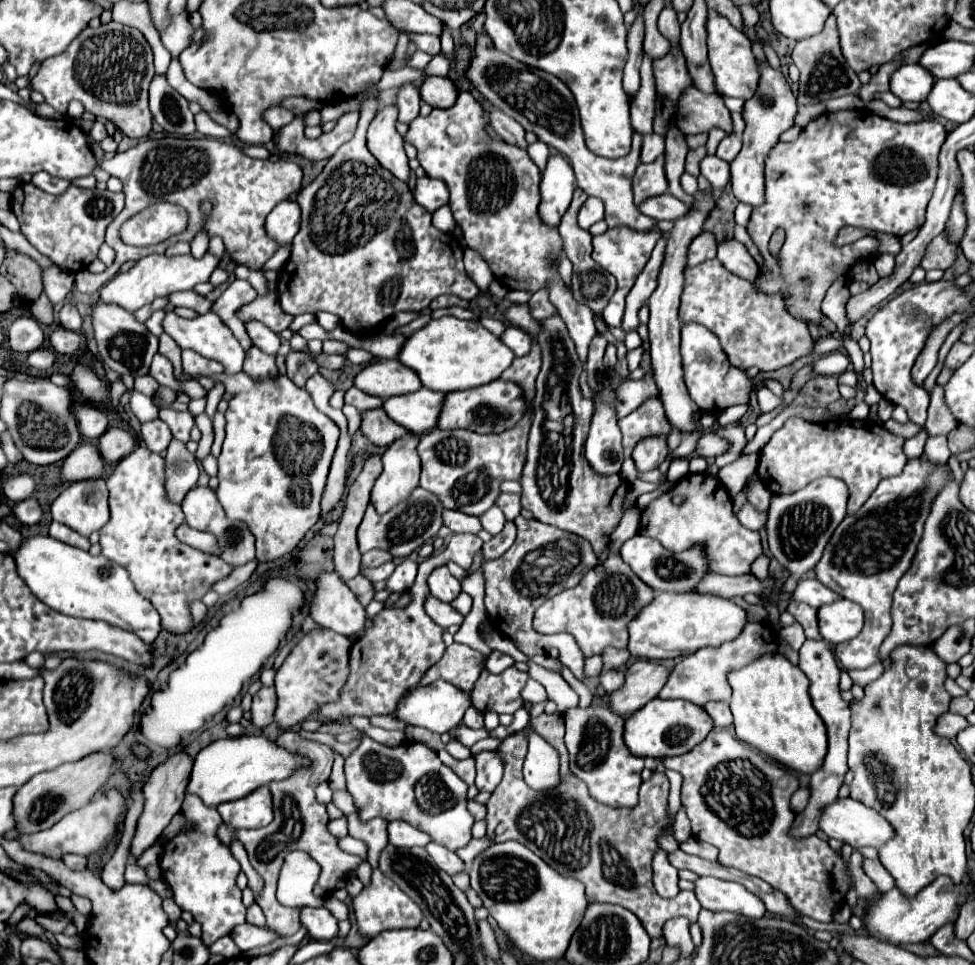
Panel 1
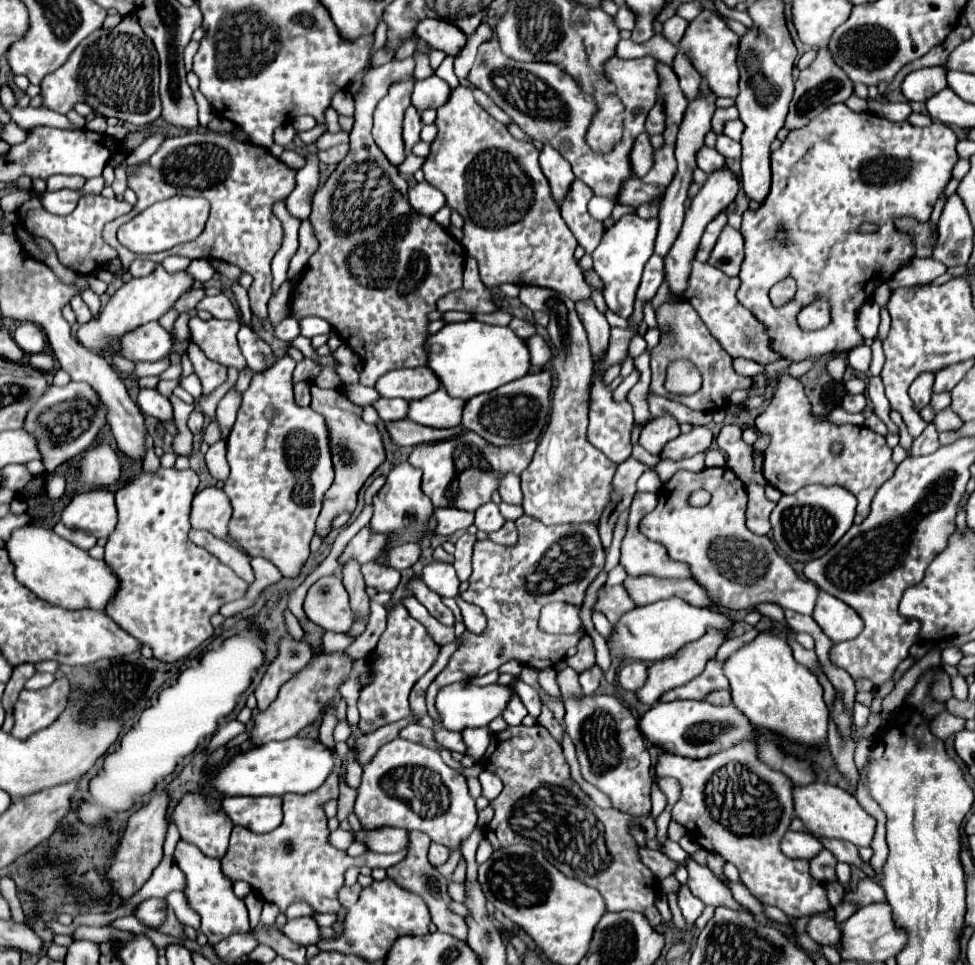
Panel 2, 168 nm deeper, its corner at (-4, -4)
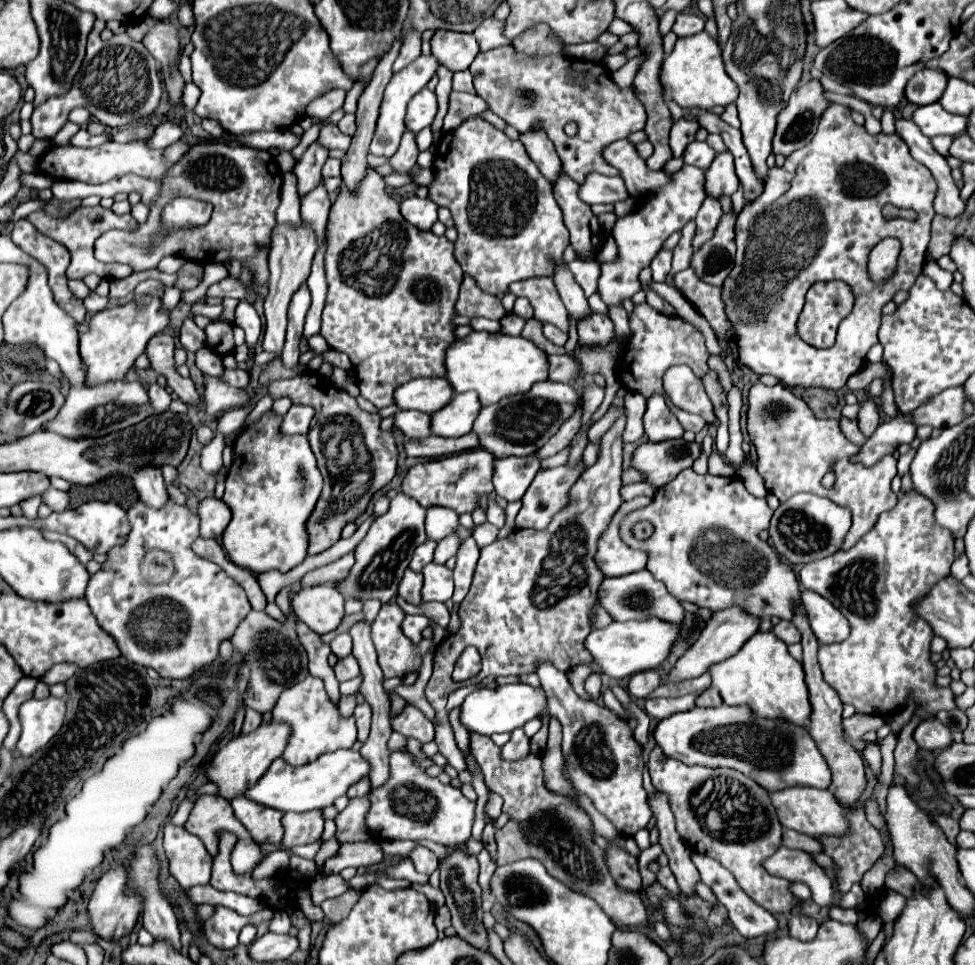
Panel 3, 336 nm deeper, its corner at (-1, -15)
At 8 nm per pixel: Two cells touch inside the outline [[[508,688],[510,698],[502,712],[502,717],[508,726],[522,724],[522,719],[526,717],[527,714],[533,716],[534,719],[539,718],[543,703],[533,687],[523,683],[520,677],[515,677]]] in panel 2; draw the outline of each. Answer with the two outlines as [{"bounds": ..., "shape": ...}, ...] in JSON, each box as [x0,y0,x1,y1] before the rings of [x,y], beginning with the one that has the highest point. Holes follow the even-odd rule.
[{"bounds":[513,677,543,719],"shape":[[[515,677],[513,683],[516,687],[515,691],[517,691],[519,698],[523,701],[523,705],[525,705],[525,709],[528,710],[527,714],[533,716],[534,719],[539,718],[543,703],[539,699],[539,695],[535,689],[526,683],[523,683],[520,677]]]},{"bounds":[502,682,528,726],"shape":[[[513,682],[510,683],[508,688],[510,691],[510,698],[502,712],[502,717],[505,719],[508,726],[517,726],[522,724],[522,719],[527,716],[528,710],[525,709],[523,701],[519,698],[517,691],[515,691],[516,687]]]}]

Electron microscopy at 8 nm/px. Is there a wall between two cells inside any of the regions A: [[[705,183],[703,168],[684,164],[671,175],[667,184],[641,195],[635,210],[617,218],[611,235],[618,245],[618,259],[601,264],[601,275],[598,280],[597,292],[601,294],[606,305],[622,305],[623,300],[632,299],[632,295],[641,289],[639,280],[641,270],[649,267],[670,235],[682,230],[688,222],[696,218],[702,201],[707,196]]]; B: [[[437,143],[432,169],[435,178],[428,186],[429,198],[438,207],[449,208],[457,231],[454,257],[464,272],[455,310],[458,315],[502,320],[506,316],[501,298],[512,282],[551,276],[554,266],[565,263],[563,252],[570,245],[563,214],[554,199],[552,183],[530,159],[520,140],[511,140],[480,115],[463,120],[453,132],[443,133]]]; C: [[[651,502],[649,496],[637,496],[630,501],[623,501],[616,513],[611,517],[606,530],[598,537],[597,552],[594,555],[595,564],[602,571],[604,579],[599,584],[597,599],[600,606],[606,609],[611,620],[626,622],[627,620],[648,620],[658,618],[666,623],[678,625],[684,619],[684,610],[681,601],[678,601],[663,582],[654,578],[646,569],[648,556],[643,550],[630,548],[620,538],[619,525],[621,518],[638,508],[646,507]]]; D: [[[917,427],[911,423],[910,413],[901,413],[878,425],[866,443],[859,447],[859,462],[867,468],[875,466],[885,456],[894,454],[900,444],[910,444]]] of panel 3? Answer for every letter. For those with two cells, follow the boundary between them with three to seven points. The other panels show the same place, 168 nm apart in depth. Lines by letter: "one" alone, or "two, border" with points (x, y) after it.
A: one
B: two, border (465, 275), (469, 275), (487, 293), (501, 297)
C: two, border (645, 569), (642, 568), (623, 575), (604, 577)
D: one

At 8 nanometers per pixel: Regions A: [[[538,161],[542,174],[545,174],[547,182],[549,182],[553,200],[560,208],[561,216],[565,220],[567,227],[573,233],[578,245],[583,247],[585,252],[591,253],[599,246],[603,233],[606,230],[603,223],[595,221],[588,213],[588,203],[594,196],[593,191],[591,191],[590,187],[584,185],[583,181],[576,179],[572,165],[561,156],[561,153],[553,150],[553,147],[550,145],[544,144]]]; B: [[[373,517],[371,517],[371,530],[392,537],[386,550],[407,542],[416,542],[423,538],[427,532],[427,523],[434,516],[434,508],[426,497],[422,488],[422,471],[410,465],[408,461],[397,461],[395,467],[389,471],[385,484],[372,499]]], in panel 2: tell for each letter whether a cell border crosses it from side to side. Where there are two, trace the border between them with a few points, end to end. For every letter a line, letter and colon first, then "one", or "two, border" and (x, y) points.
A: two, border (576, 179), (570, 185), (570, 189), (559, 207)
B: one

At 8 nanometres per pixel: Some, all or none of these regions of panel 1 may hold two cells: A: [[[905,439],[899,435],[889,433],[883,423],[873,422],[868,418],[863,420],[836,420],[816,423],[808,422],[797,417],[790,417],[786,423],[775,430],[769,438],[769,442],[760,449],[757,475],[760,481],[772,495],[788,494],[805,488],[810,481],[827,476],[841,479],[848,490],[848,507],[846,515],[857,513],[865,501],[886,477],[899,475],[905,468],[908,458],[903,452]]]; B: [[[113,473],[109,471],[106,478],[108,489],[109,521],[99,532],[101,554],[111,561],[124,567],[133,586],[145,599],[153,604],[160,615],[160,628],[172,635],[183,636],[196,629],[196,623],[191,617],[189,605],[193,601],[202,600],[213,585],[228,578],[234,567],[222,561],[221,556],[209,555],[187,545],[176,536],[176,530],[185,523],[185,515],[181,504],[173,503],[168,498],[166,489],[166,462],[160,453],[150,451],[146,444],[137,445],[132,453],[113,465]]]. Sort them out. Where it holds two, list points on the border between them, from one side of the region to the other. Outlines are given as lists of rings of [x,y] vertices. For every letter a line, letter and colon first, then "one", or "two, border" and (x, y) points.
A: one
B: one

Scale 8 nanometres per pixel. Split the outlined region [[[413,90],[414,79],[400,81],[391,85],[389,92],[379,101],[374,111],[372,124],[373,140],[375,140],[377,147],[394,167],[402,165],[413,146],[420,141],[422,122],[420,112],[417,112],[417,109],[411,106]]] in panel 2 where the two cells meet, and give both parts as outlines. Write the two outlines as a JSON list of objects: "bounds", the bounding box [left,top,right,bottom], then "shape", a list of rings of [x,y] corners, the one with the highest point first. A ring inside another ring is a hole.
[{"bounds":[373,79,414,167],"shape":[[[414,79],[391,85],[389,92],[379,101],[374,111],[373,140],[394,167],[402,165],[409,154],[405,150],[402,122],[406,109],[411,106],[413,90]]]},{"bounds":[402,106,422,153],"shape":[[[413,106],[406,109],[402,122],[402,136],[404,140],[405,150],[410,153],[413,146],[420,141],[420,133],[422,122],[420,112]]]}]

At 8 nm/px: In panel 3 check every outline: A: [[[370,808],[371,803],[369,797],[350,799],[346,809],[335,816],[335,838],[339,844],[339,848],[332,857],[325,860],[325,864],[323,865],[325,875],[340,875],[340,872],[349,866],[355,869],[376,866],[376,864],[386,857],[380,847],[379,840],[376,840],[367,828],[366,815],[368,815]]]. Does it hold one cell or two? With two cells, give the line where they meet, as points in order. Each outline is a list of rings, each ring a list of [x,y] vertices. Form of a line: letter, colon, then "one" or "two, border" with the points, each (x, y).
A: two, border (375, 840), (345, 842), (339, 845)

